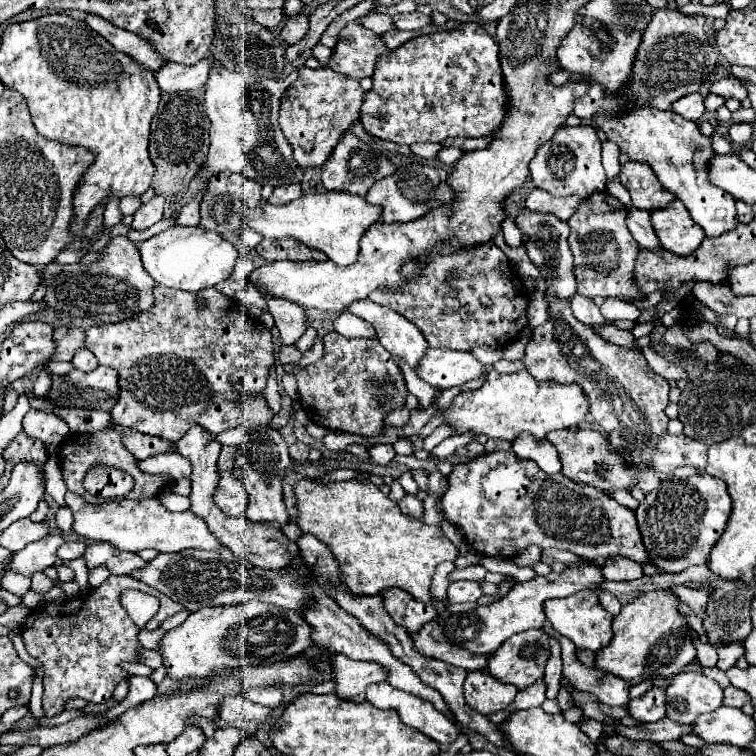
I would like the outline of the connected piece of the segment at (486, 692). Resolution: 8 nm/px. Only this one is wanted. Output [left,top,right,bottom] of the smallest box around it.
[465,671,515,715]

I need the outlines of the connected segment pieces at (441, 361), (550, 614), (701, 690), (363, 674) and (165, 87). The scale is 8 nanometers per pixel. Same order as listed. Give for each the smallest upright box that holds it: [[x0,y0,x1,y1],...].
[[417,349,485,389],[545,593,613,651],[667,671,723,723],[333,653,389,699],[155,59,215,93]]

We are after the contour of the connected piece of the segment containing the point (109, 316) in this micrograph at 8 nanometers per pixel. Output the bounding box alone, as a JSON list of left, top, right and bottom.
[41,237,155,323]

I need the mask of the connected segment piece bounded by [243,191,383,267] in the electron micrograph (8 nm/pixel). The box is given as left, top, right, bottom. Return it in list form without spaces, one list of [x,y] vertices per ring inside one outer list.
[[[329,191],[329,193],[315,193],[303,195],[287,205],[269,205],[261,203],[257,209],[247,209],[243,221],[247,229],[253,229],[269,239],[281,237],[295,237],[309,247],[315,247],[337,265],[351,265],[357,259],[357,249],[363,233],[373,225],[379,223],[383,209],[379,205],[369,203],[365,197],[357,197],[345,191]]]

